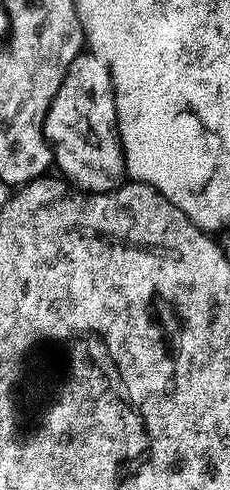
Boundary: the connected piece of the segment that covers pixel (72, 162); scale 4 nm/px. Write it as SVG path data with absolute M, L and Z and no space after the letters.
M81 52L69 64L69 72L65 72L65 80L53 100L43 125L43 137L47 139L52 151L53 162L58 173L74 189L82 190L88 195L109 194L122 186L125 181L125 163L123 161L123 145L119 143L119 131L115 125L115 107L117 99L111 83L111 70L107 67L107 59L98 53Z

